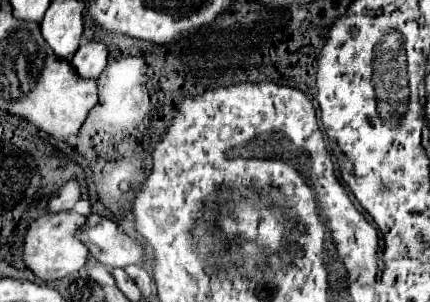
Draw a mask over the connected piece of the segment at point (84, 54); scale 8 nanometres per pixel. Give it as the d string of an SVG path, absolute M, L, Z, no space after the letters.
M87 40L79 46L71 64L79 72L79 76L97 80L107 64L107 46L99 40Z

